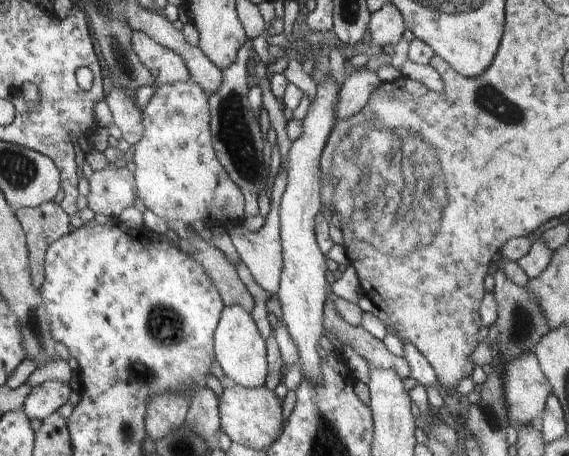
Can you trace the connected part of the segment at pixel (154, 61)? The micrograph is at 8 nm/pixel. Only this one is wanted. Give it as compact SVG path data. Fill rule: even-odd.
M134 31L131 36L134 52L154 77L155 86L171 85L178 81L190 81L191 76L182 58L160 46L147 34Z

